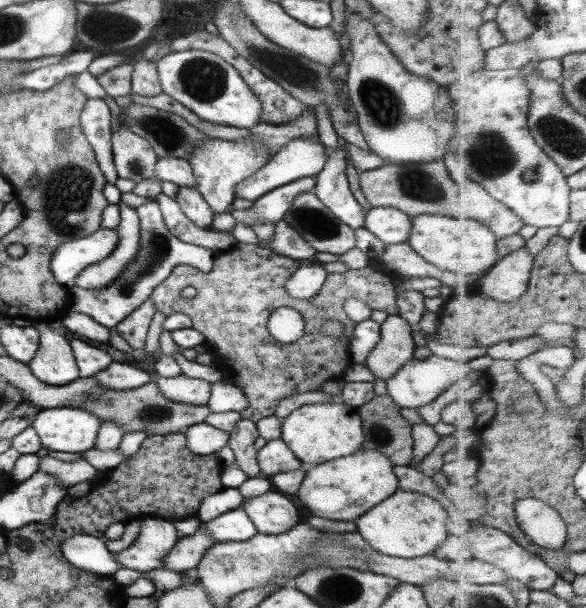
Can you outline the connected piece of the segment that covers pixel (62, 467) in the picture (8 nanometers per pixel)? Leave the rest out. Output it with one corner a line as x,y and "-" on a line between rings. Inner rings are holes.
46,455
40,458
38,470
57,477
60,487
65,488
83,481
91,481
96,476
92,466
83,458
64,462

